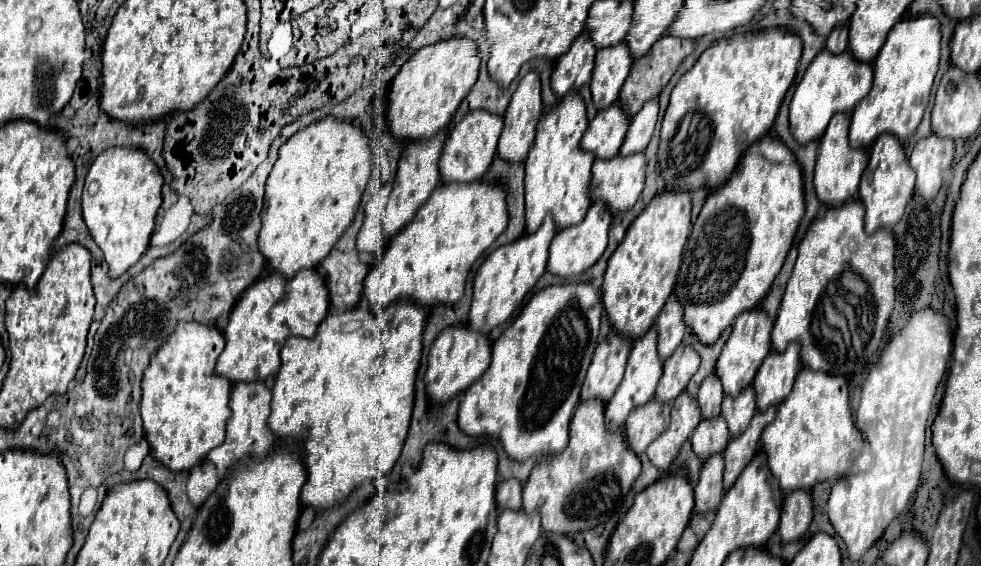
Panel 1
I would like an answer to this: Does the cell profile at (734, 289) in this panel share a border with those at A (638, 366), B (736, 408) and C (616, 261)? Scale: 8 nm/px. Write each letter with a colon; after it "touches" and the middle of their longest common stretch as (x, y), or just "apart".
A: apart
B: apart
C: touches (682, 258)

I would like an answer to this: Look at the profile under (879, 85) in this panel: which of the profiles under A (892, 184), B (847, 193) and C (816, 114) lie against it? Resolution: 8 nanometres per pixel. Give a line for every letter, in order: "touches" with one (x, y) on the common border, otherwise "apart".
A: touches (885, 133)
B: touches (849, 139)
C: touches (869, 89)

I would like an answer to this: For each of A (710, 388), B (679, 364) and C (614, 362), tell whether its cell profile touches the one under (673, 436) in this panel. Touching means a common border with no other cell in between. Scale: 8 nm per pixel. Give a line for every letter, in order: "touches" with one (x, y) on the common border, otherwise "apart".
A: touches (698, 408)
B: touches (677, 396)
C: apart

